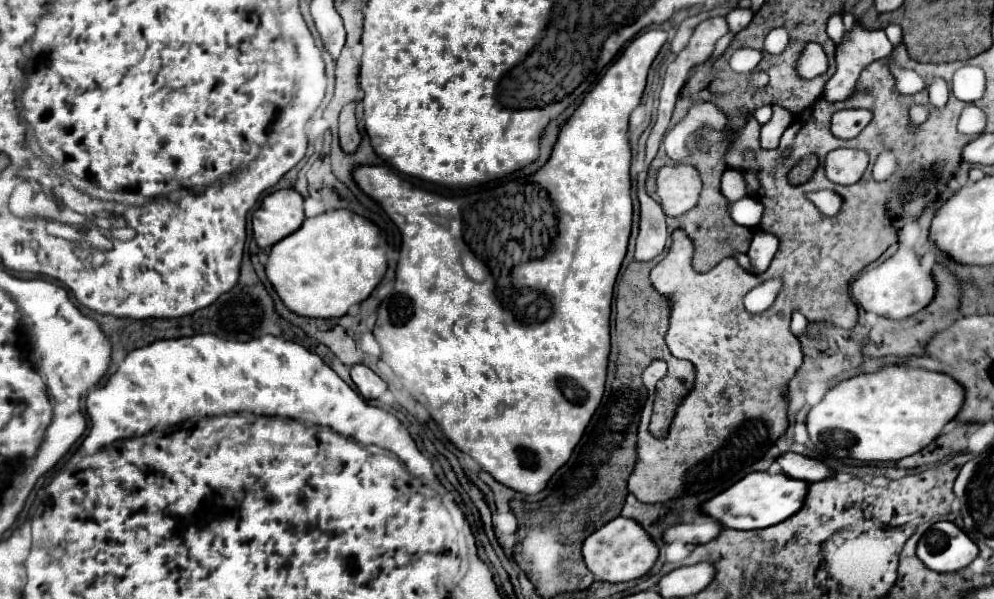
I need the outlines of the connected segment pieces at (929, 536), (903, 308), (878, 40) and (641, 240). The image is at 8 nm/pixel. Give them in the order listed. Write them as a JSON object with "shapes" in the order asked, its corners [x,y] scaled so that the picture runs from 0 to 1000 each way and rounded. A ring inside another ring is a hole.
{"shapes":[[[[944,870],[926,896],[922,927],[938,953],[960,957],[984,930],[984,913],[960,873]]],[[[905,412],[901,426],[897,426],[883,446],[867,452],[857,472],[857,492],[871,519],[877,519],[881,526],[889,526],[895,533],[909,533],[924,523],[940,499],[942,469],[936,452],[928,449],[928,439],[918,416]]],[[[859,35],[859,45],[855,52],[849,55],[847,68],[841,75],[841,105],[843,105],[843,119],[839,122],[839,129],[831,139],[829,145],[829,162],[831,169],[847,169],[851,162],[855,162],[855,155],[859,152],[861,132],[865,129],[867,115],[871,115],[877,102],[887,98],[891,92],[895,92],[899,82],[899,75],[895,72],[895,65],[891,62],[891,55],[885,48],[871,48],[867,45],[867,38]]],[[[648,295],[642,299],[642,332],[644,332],[644,386],[640,399],[640,436],[654,436],[662,429],[670,412],[670,359],[666,346],[652,329],[648,316]]]]}

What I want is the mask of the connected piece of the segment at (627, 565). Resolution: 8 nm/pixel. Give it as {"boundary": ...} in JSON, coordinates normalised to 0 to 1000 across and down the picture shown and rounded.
{"boundary":[[[620,863],[602,886],[598,886],[586,913],[588,937],[596,953],[598,967],[612,970],[612,973],[630,973],[648,963],[662,933],[662,910],[658,900],[648,886],[648,880],[632,863]]]}

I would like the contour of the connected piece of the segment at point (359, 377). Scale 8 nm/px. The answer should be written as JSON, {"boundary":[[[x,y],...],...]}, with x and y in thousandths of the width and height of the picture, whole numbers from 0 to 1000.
{"boundary":[[[356,609],[352,616],[352,629],[366,666],[380,666],[388,653],[388,639],[368,609]]]}

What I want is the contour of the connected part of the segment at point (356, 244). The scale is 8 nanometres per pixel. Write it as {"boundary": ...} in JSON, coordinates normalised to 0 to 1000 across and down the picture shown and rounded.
{"boundary":[[[338,349],[312,362],[306,376],[278,406],[268,439],[268,459],[286,509],[308,529],[344,529],[354,509],[372,496],[390,446],[390,396],[372,366]]]}

